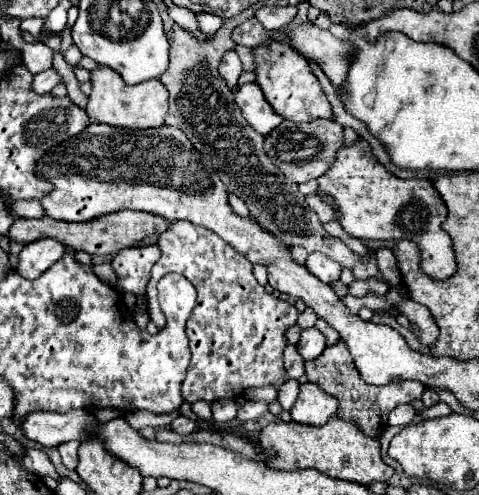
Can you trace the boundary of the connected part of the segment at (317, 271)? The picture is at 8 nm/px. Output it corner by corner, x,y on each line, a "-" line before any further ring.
320,252
308,256
306,268
308,268
318,280
322,280
322,282
326,282
326,284
336,282
336,280
340,278
340,274
342,274
342,264
334,262
332,258
328,258
328,256
320,254

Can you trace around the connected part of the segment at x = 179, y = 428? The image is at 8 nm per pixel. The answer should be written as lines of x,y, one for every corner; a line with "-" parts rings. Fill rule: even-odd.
180,414
180,416
178,416
178,418
176,418
176,420
174,420
170,426
172,426
172,430
176,430
178,434
190,434
190,432
194,432
196,422

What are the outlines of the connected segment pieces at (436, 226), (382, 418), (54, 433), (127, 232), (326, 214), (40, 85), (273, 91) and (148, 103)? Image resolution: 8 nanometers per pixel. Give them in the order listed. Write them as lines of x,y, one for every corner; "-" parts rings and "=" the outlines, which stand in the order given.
358,140
352,146
344,146
340,148
340,152
336,154
336,162
332,164
332,168
318,178
318,196
326,194
334,200
334,206
338,210
338,218
340,218
340,226
346,234
360,238
360,240
412,240
414,244
418,244
420,248
420,268
426,276
434,278
434,280
446,280
456,272
456,258
452,250
444,250
444,246
448,244
448,234
442,230
442,222
446,220
446,204
440,198
440,194
436,192
436,188
432,186
430,180
426,178
398,178
394,174
390,174
372,154
370,144
366,140
=
338,340
336,344
332,346
326,346
324,352
316,358
316,360
310,360
304,364
304,370
306,370
306,378
310,382
316,382
326,394
334,396
338,400
338,416
340,418
346,418
346,420
352,420
354,424
358,424
368,436
372,438
378,438
386,426
388,426
388,414
400,406
400,404
408,404
412,400
418,400
424,392
424,384
418,382
416,388
378,388
378,386
368,386
356,366
352,364
352,358
350,358
350,352
346,348
346,344
342,340
=
76,410
66,414
30,412
20,422
20,428
28,440
38,442
44,448
52,448
68,440
88,440
84,436
84,432
88,432
88,420
96,418
86,410
=
118,212
112,216
100,216
100,220
90,220
90,222
64,222
64,220
54,220
50,216
44,216
38,220
16,218
8,238
22,244
40,240
40,238
56,238
72,250
84,250
88,254
98,254
98,256
114,256
122,248
156,244
158,236
166,232
168,228
170,228
168,220
148,212
=
316,194
306,196
306,202
308,202
308,206
318,214
318,218
320,218
322,224
326,224
326,222
330,222
330,220
334,218
334,210
332,210
332,206
328,206
326,202
322,202
=
50,68
50,70
44,70
44,72
40,72
38,76
34,76
34,82
32,82
32,90
36,92
36,94
48,94
56,84
58,84
58,80
60,80
60,76
=
270,42
254,48
254,62
256,62
256,84
262,88
268,104
274,108
276,114
280,114
290,122
312,122
316,118
334,120
328,96
320,88
318,78
310,70
302,54
292,50
288,44
=
98,66
96,70
90,72
90,82
92,92
88,96
86,112
94,122
132,130
156,128
164,124
164,116
168,112
168,92
164,84
160,84
160,80
148,80
136,86
128,86
124,84
124,80
120,80
120,76
116,76
116,72
112,72
112,68

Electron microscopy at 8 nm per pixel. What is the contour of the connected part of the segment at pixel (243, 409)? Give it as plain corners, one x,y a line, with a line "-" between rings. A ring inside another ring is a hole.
244,402
240,408
238,408
238,418
242,422
248,422
248,420
256,420
260,418
264,412
268,412
268,404
266,402

